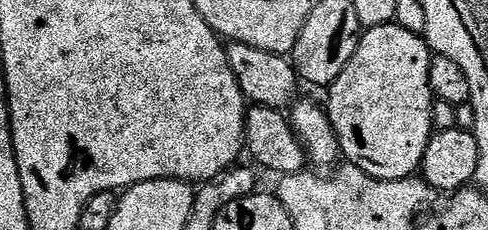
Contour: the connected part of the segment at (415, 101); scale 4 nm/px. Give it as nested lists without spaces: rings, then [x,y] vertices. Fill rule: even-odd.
[[[398,24],[372,26],[362,31],[357,52],[345,64],[341,76],[331,83],[325,109],[335,129],[342,157],[382,182],[411,178],[423,165],[427,143],[433,135],[433,93],[430,66],[433,51],[426,37],[409,32]]]

